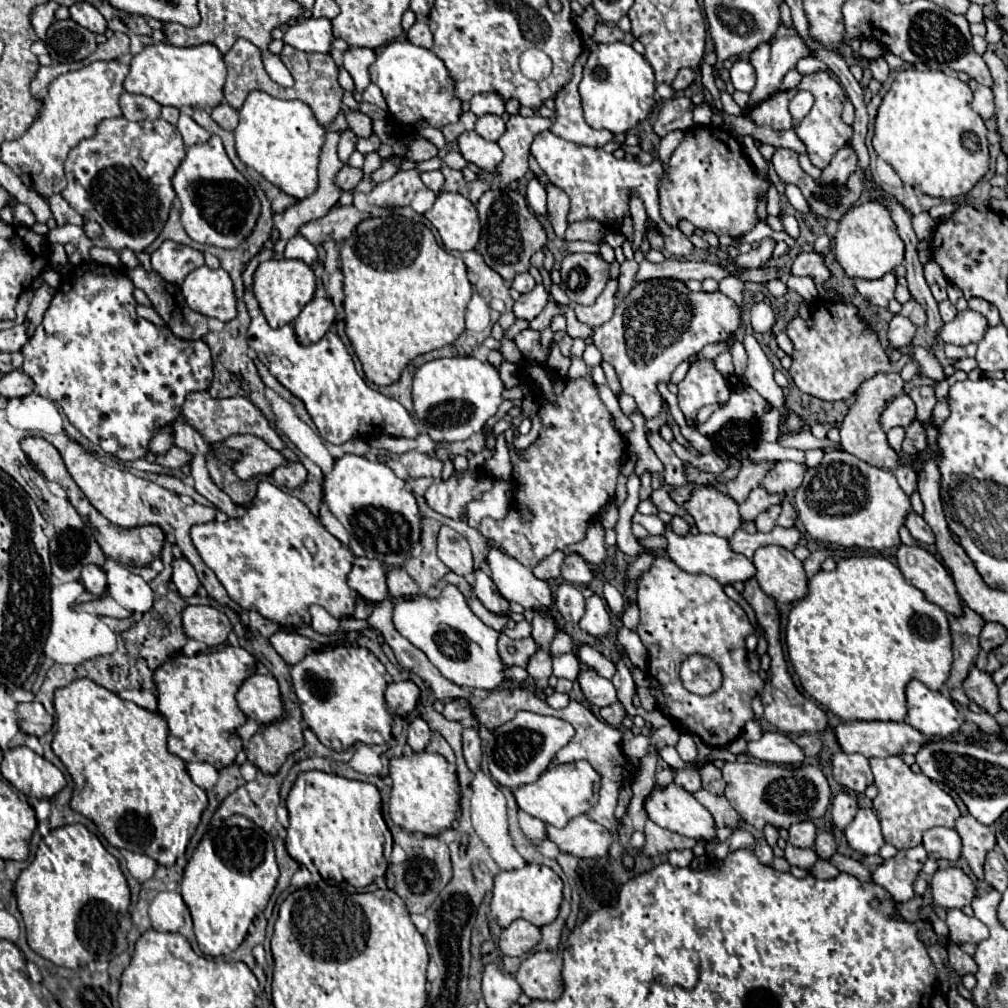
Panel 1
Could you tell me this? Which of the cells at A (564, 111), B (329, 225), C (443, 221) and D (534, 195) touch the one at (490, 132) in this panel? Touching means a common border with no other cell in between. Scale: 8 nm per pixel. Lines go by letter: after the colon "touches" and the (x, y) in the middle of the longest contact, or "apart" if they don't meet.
A: apart
B: apart
C: apart
D: apart

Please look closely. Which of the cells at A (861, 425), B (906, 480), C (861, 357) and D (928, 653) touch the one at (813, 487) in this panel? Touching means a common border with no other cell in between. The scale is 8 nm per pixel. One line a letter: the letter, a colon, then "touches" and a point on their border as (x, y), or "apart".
A: touches (867, 462)
B: touches (899, 485)
C: apart
D: touches (874, 551)

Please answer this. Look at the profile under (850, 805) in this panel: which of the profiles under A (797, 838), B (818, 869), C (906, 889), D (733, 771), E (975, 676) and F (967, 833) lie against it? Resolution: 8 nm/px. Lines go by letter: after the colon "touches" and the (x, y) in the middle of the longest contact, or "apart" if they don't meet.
A: apart
B: apart
C: apart
D: touches (830, 803)
E: apart
F: apart

